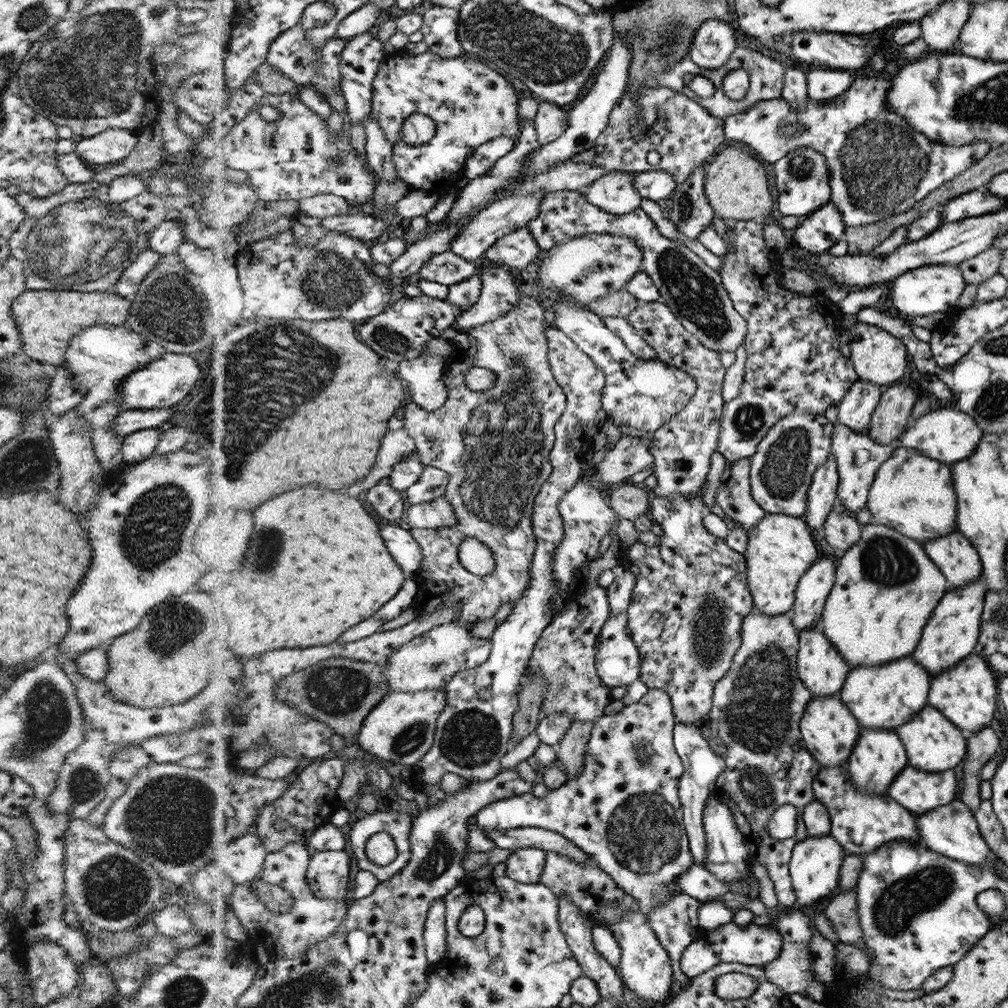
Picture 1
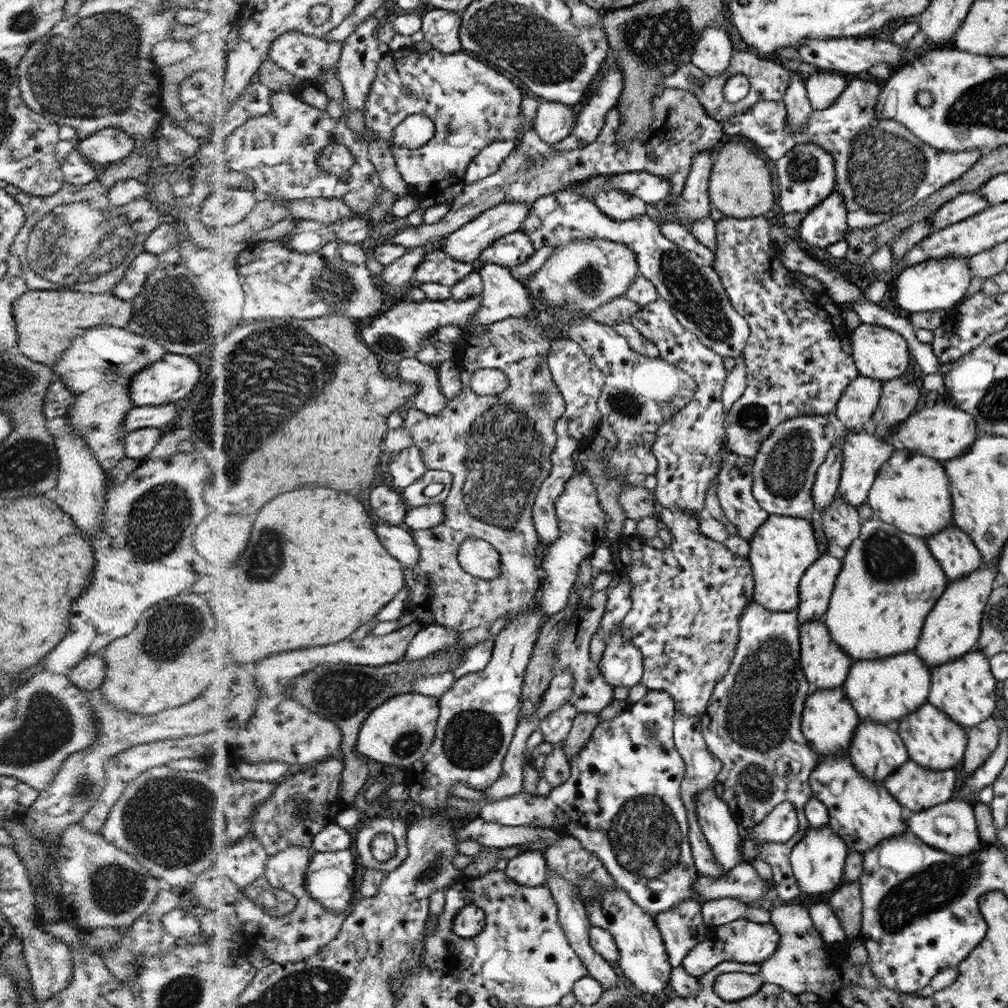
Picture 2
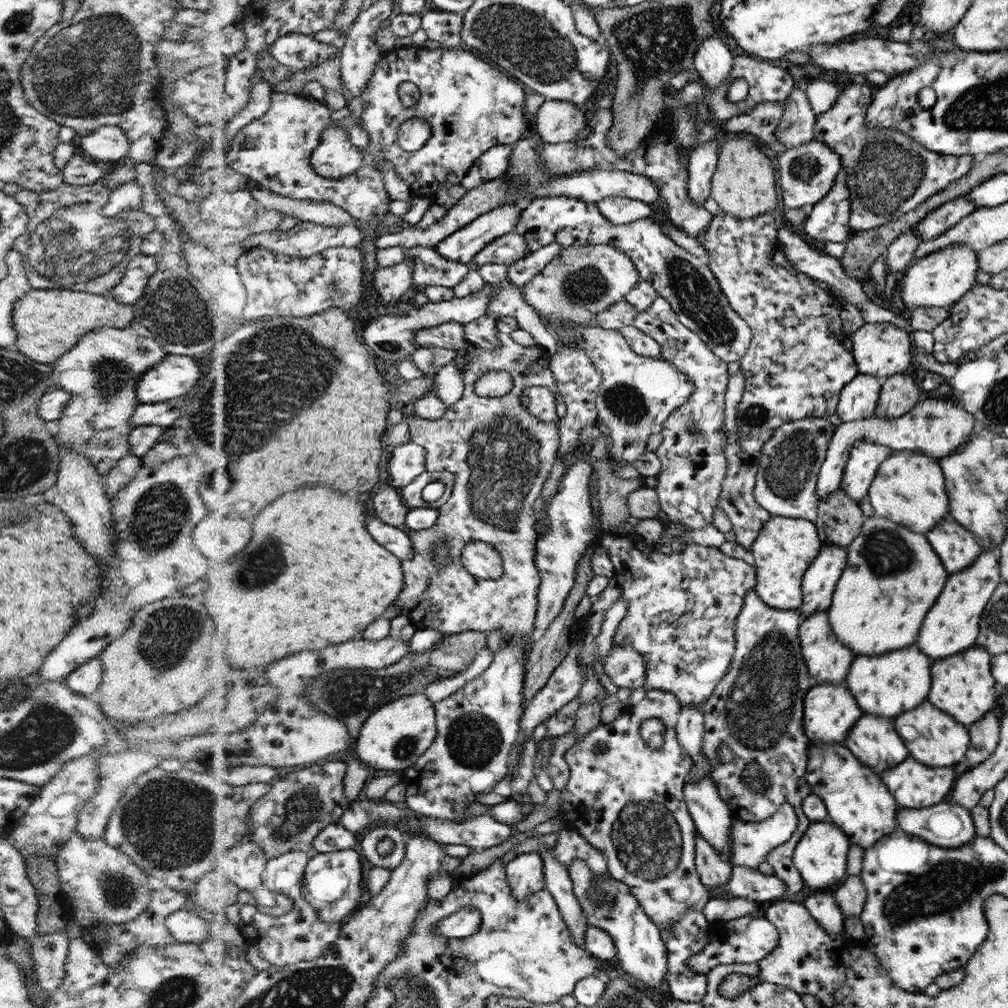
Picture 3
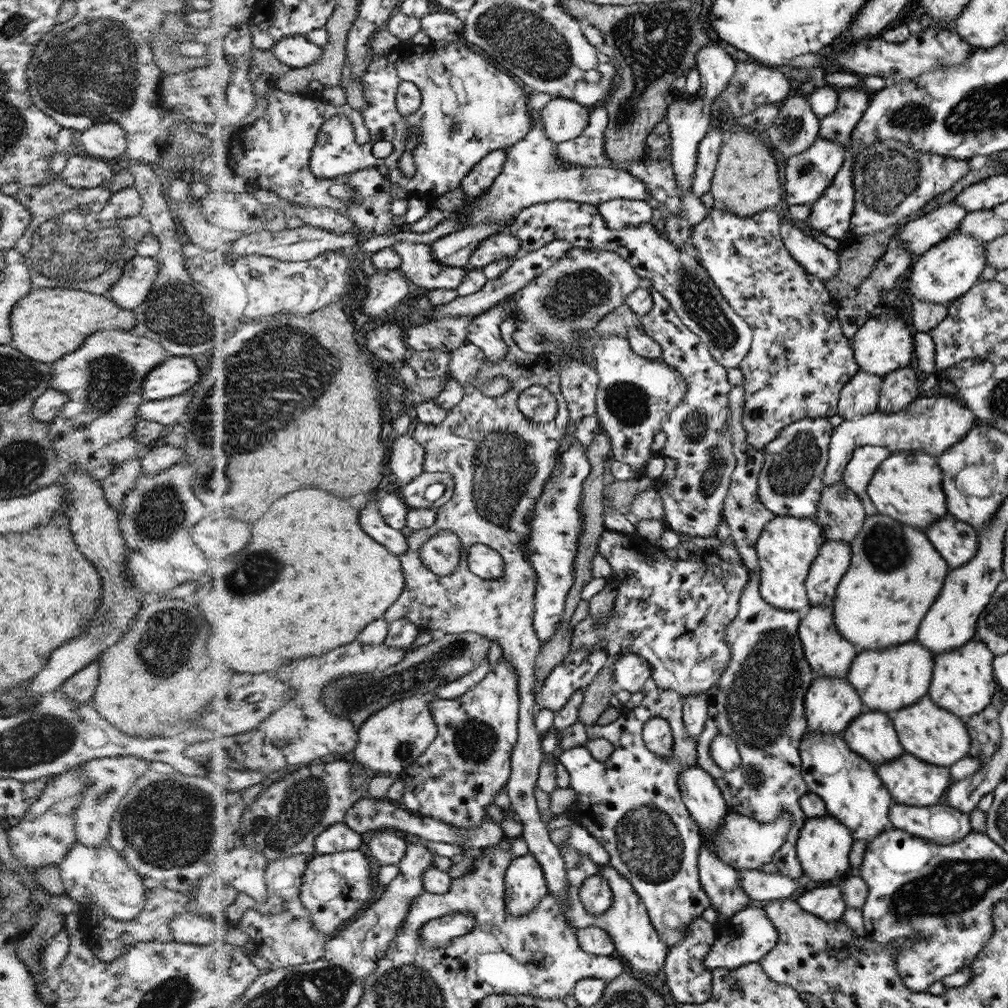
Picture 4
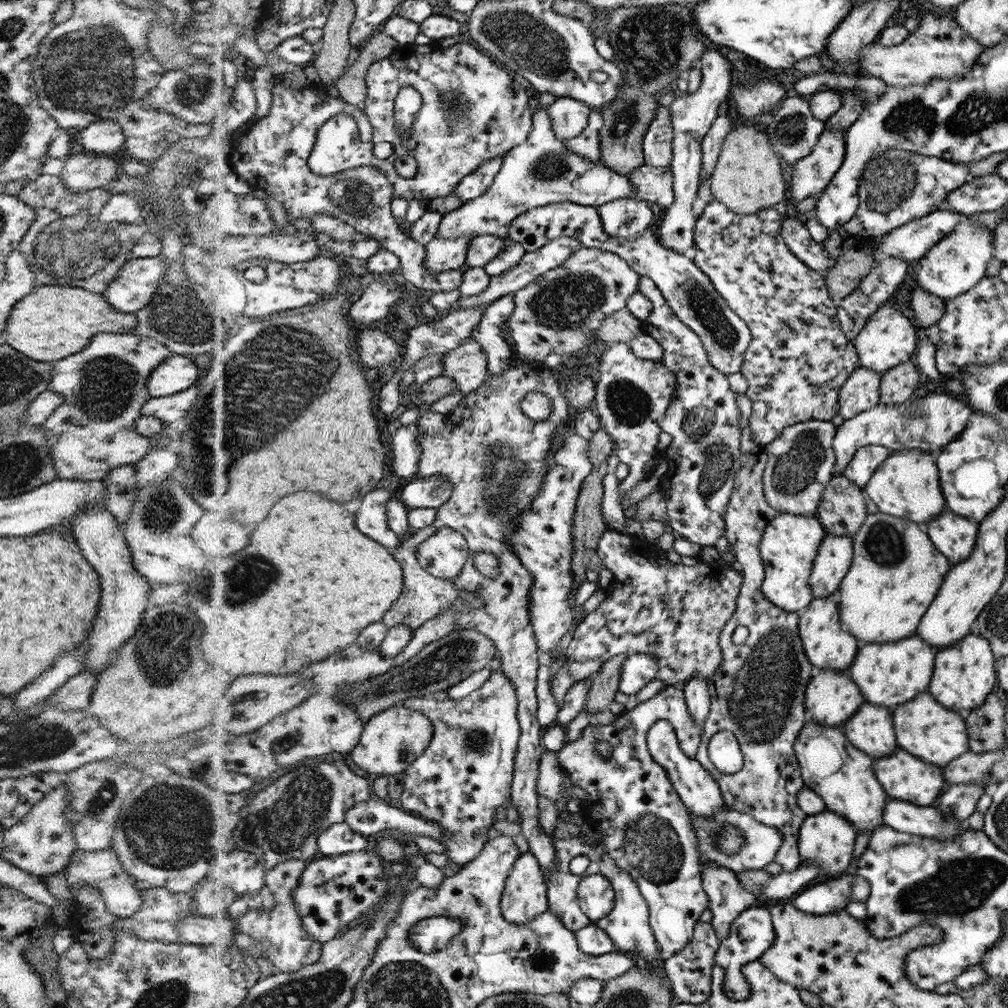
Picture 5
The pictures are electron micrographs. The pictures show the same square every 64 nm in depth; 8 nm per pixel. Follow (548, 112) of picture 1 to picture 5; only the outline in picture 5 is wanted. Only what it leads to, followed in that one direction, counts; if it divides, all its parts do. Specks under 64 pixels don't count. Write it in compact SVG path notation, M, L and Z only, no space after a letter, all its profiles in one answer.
M558 97L547 108L553 121L553 131L563 141L581 135L589 124L592 109L581 101Z

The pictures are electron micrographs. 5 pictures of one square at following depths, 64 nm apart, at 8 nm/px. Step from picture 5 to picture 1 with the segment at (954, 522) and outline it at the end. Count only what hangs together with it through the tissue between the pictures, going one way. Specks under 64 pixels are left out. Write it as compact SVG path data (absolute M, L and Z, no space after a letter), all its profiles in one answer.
M958 530L926 542L926 554L946 578L948 589L976 583L984 571L980 553L972 541Z

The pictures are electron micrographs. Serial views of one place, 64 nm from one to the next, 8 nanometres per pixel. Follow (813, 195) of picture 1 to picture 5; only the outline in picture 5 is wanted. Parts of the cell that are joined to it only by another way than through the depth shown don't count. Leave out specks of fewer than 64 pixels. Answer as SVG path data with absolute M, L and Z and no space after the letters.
M828 129L824 131L812 152L792 166L791 196L788 206L793 206L804 198L820 194L832 182L844 158L844 131Z

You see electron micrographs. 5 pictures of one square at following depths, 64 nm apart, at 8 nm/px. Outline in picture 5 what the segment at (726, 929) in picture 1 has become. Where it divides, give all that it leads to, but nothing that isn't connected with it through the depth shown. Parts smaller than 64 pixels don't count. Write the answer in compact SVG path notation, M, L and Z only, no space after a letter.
M757 904L744 910L732 922L730 931L728 931L728 939L724 939L718 946L714 964L716 967L726 968L726 973L729 974L726 993L730 993L730 997L734 1000L746 1000L750 997L750 986L746 984L746 980L742 976L742 967L750 962L760 961L770 946L774 944L774 940L776 940L776 934L770 912L765 904Z

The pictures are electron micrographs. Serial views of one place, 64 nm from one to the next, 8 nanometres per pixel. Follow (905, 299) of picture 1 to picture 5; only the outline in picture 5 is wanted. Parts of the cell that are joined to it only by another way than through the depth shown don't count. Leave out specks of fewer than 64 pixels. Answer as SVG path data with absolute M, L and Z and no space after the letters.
M964 217L958 223L954 232L950 232L942 241L932 245L932 248L916 263L916 287L936 295L939 299L956 298L979 283L980 278L985 278L984 270L992 260L994 250L994 236L974 219Z

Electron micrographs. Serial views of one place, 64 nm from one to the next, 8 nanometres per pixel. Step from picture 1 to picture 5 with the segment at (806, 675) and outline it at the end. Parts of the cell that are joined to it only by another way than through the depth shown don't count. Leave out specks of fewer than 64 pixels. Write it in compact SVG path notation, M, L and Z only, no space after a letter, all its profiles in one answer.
M836 594L813 598L800 618L800 637L804 642L806 656L819 669L846 671L853 664L858 650L858 639L841 623L841 611Z

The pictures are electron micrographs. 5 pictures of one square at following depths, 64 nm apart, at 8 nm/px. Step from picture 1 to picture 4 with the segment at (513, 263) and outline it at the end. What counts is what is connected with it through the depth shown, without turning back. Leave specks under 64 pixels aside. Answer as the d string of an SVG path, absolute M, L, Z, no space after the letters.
M507 232L494 234L490 238L486 238L486 242L480 244L477 250L473 252L469 263L475 269L486 269L490 264L494 264L497 260L508 257L514 258L523 253L520 247L520 241L516 237Z

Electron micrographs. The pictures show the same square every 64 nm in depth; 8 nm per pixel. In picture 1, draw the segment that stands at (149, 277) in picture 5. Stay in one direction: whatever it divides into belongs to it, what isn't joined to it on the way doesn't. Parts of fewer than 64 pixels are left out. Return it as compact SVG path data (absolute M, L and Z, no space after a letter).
M148 246L134 262L131 262L120 275L115 292L127 299L133 299L146 275L156 266L161 254Z

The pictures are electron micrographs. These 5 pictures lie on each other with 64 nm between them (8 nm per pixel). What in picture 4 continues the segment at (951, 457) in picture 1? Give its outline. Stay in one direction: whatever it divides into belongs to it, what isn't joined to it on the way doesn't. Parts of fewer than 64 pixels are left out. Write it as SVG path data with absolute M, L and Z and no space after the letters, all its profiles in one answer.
M922 397L898 412L882 412L880 407L869 415L842 421L833 432L829 445L829 465L825 469L824 486L842 480L845 469L853 459L854 450L864 446L888 448L892 453L898 451L926 452L927 455L940 457L950 448L961 443L973 430L975 414L957 397Z

